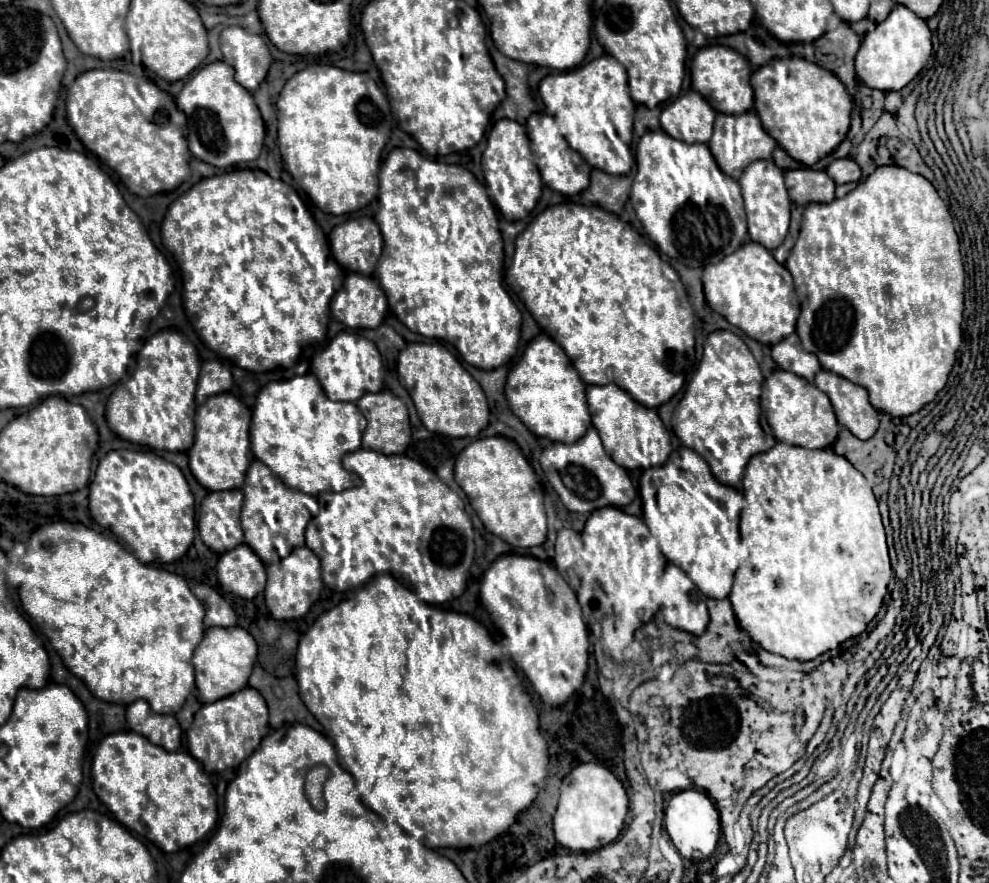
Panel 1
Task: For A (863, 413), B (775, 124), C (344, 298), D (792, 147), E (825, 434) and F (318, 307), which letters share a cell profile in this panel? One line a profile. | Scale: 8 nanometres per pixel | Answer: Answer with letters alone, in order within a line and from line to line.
A
B D
C
E
F

